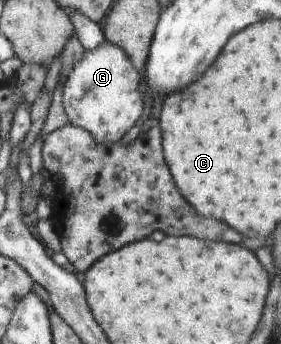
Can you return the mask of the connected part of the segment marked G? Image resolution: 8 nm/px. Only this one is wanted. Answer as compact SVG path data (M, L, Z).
M105 41L96 51L85 50L82 61L73 67L73 71L64 82L62 101L69 124L88 130L97 143L103 145L119 143L141 117L143 111L143 101L139 91L141 80L141 73L132 66L131 58L115 44Z

